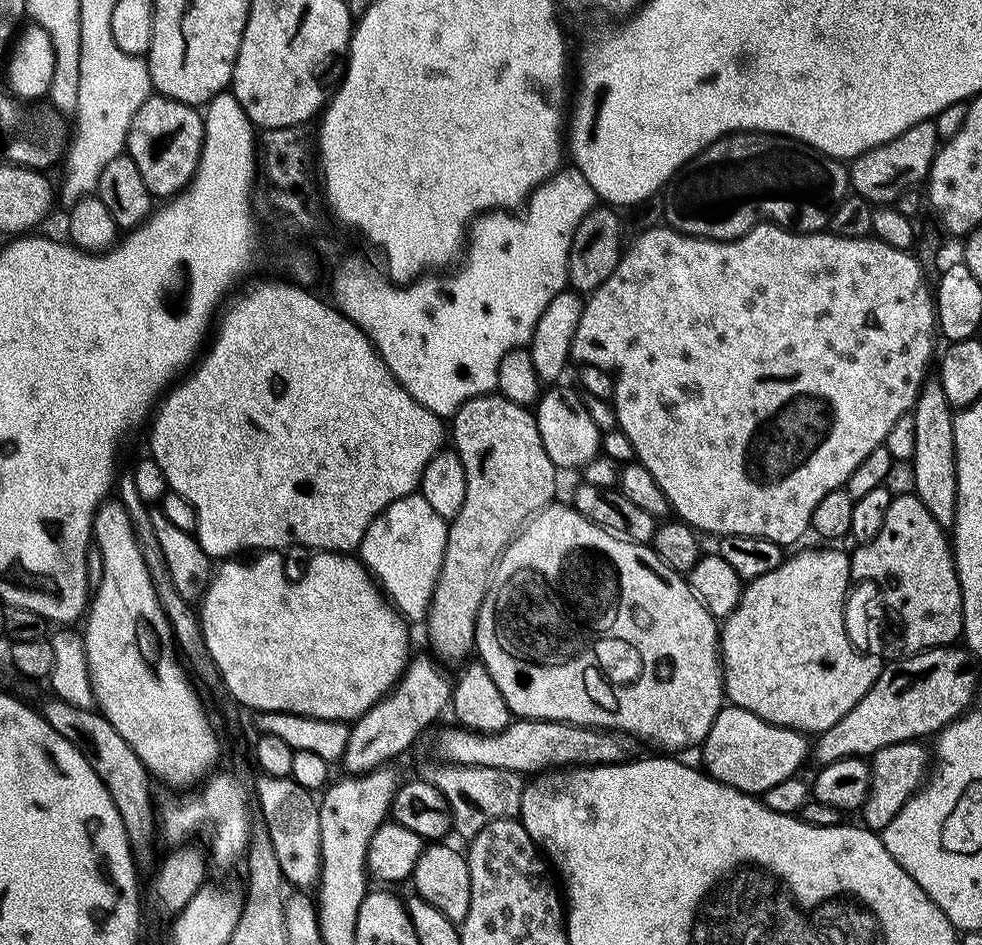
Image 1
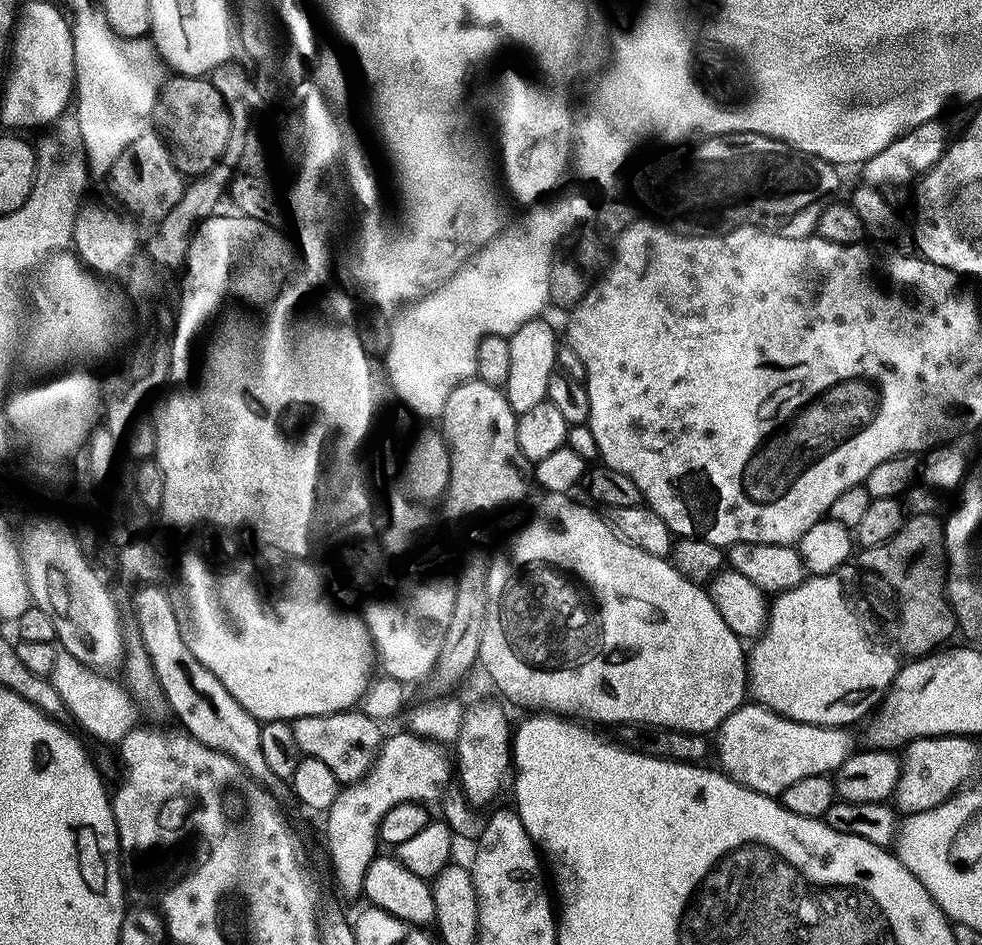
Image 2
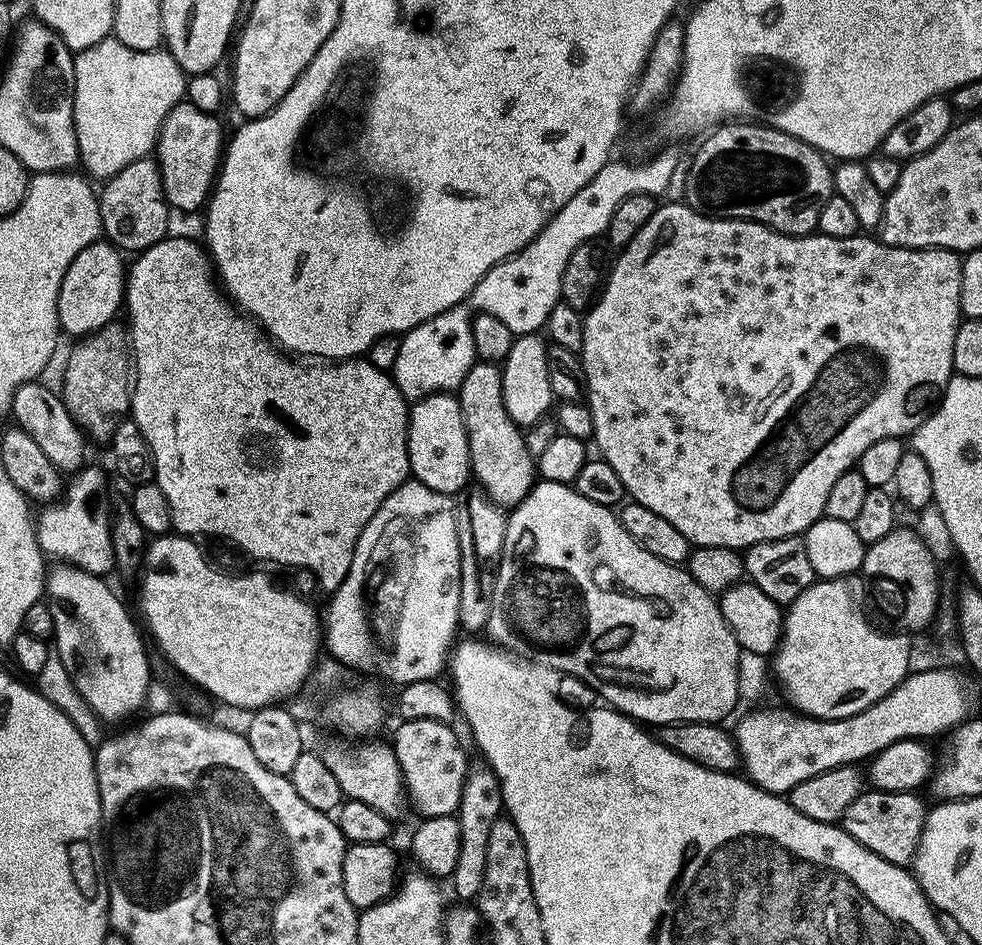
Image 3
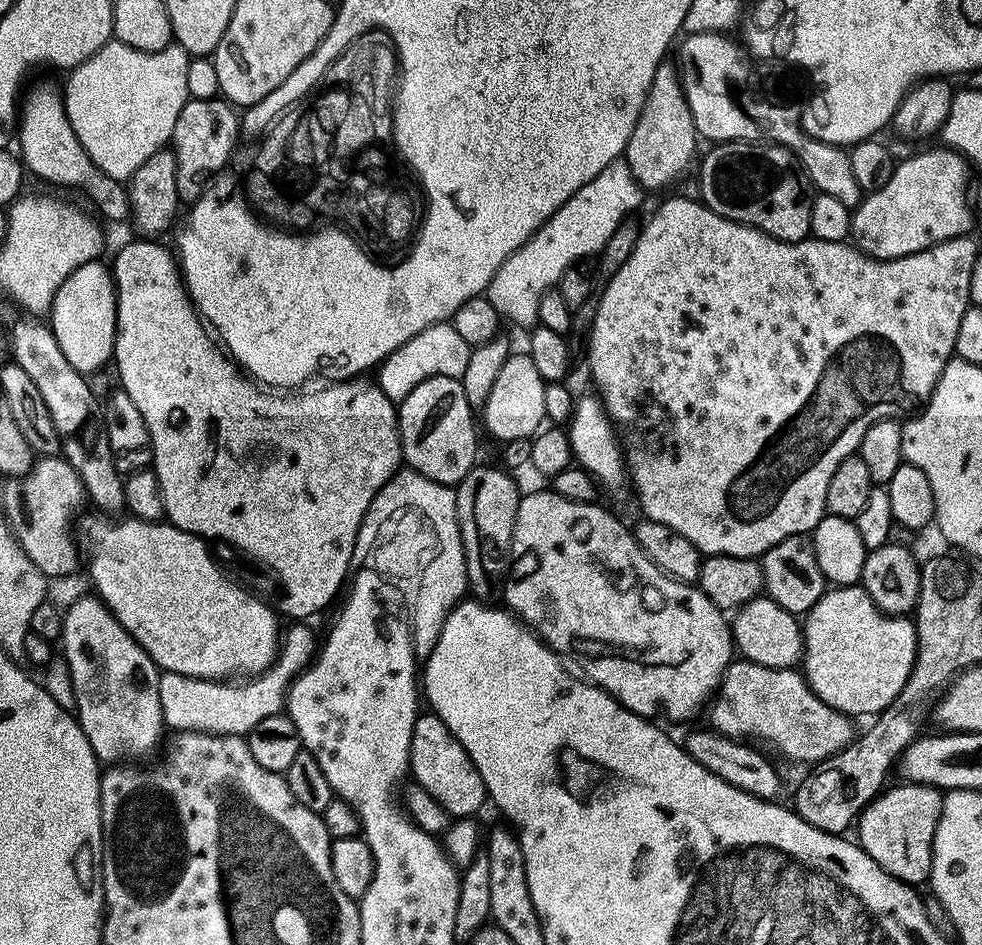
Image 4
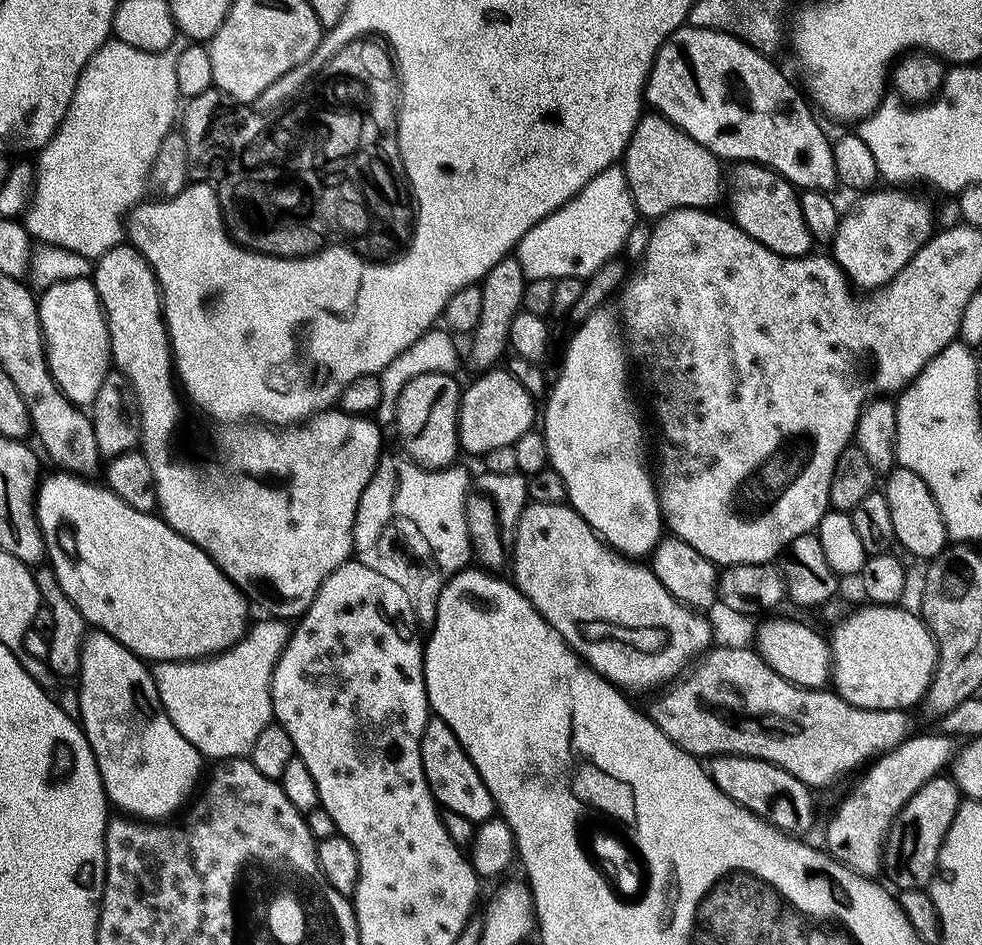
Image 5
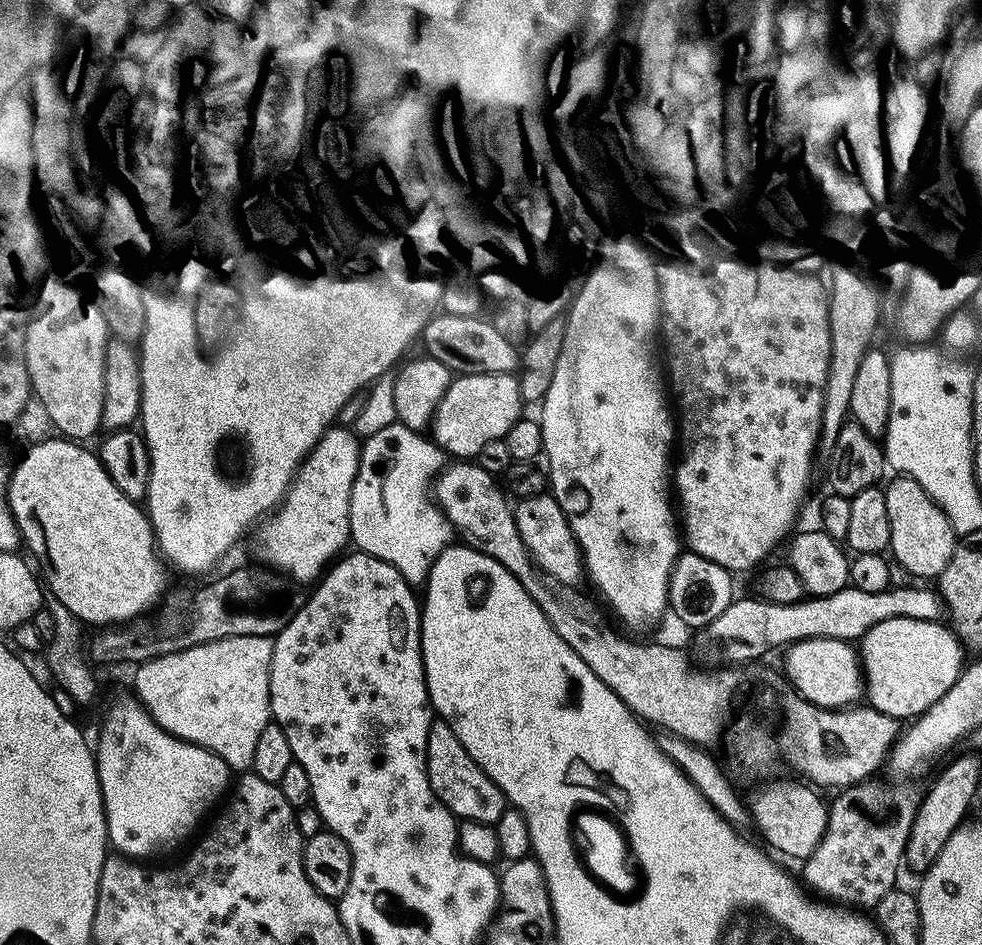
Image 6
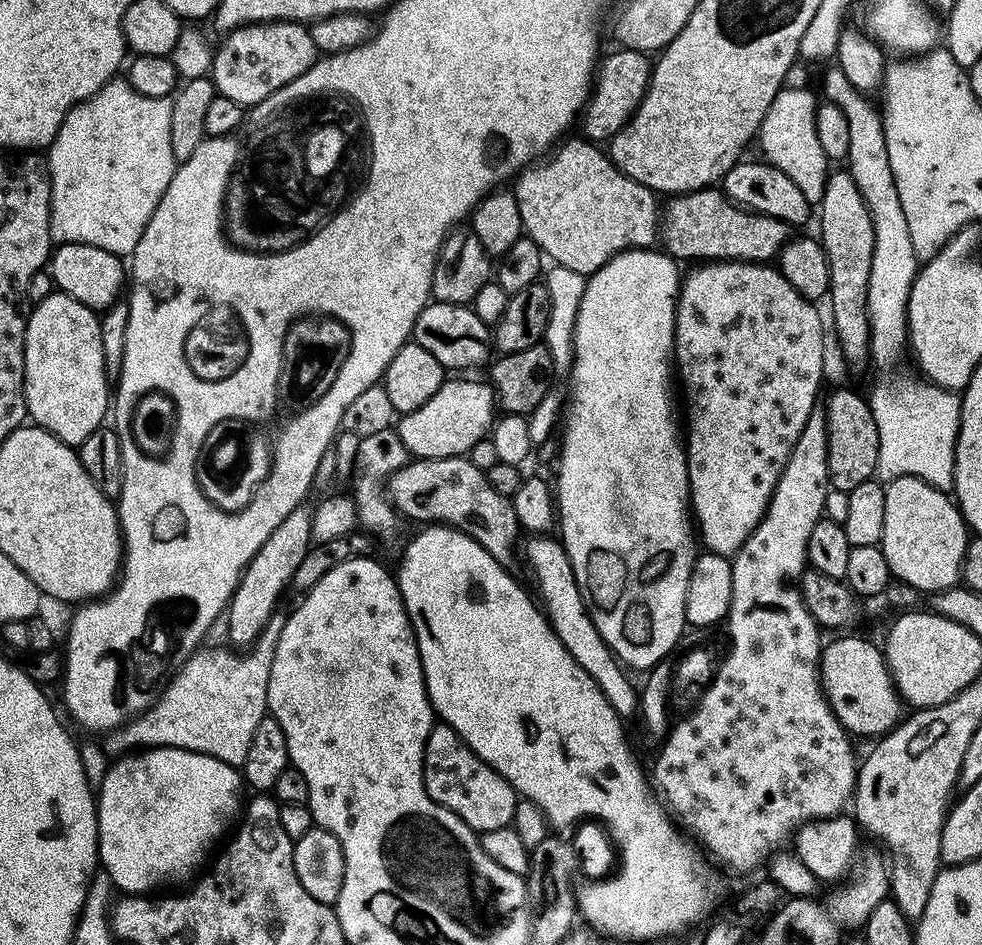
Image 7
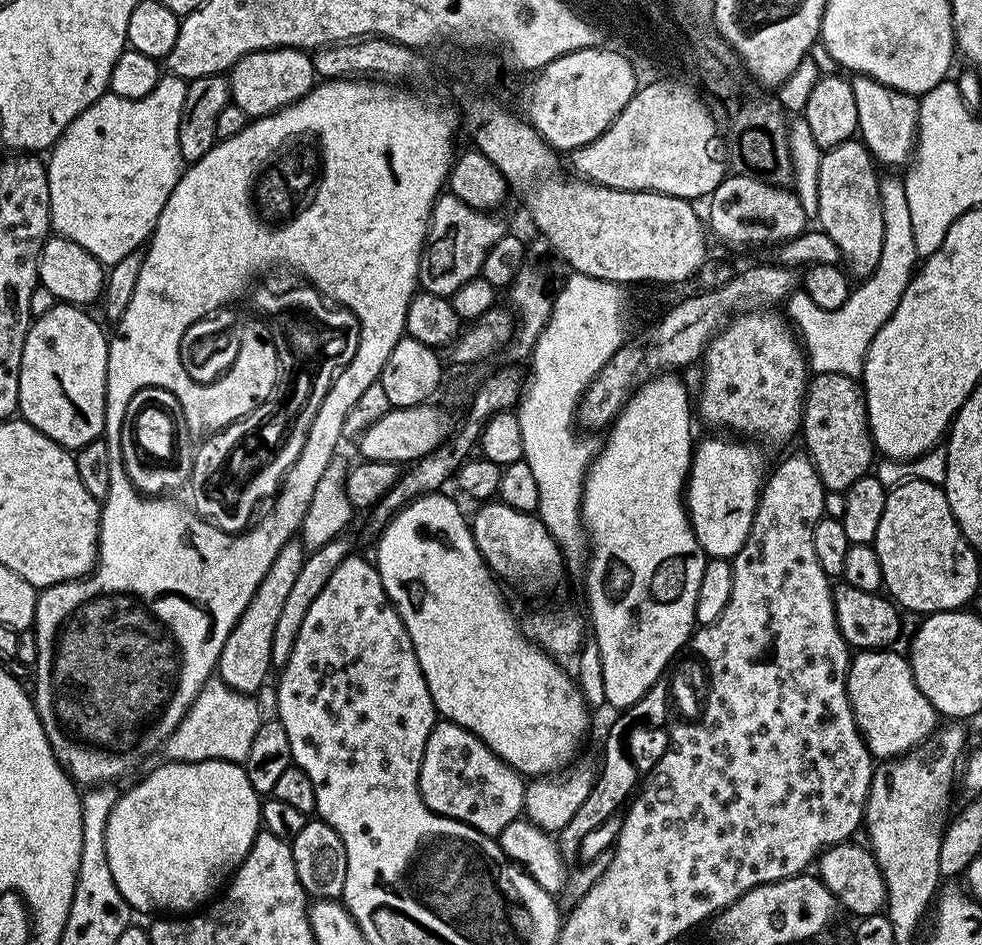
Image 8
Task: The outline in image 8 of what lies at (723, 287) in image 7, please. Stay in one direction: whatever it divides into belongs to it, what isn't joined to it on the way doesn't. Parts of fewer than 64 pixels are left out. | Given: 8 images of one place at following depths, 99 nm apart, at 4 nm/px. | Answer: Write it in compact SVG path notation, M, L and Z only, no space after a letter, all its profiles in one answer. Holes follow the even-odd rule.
M763 310L735 315L709 340L702 357L704 385L700 388L700 404L698 400L699 419L701 416L706 423L716 428L729 428L732 431L729 433L744 438L761 436L764 440L788 440L801 431L810 371L793 325L776 312Z

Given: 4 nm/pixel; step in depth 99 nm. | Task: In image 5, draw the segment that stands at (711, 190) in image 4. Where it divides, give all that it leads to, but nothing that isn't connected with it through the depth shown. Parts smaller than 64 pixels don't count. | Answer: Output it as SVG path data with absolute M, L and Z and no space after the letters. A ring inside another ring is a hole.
M754 160L731 165L726 176L726 200L732 207L731 219L750 238L762 242L774 254L807 256L813 251L814 239L800 205L801 193L795 184L774 169ZM732 168L732 172L731 172Z

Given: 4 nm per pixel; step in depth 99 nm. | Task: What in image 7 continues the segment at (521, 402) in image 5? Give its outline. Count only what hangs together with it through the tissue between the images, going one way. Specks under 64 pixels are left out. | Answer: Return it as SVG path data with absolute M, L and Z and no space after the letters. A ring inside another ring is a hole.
M448 378L431 398L418 406L418 410L403 413L394 430L413 457L421 460L450 458L467 454L474 442L485 439L497 416L497 395L491 383Z

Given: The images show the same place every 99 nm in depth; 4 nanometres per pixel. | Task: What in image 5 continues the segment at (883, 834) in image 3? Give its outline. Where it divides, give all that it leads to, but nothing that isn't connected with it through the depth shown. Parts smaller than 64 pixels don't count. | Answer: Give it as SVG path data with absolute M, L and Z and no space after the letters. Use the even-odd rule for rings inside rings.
M941 774L922 786L892 821L885 840L885 873L899 891L927 889L936 874L936 864L946 831L962 803L962 793L951 775Z

